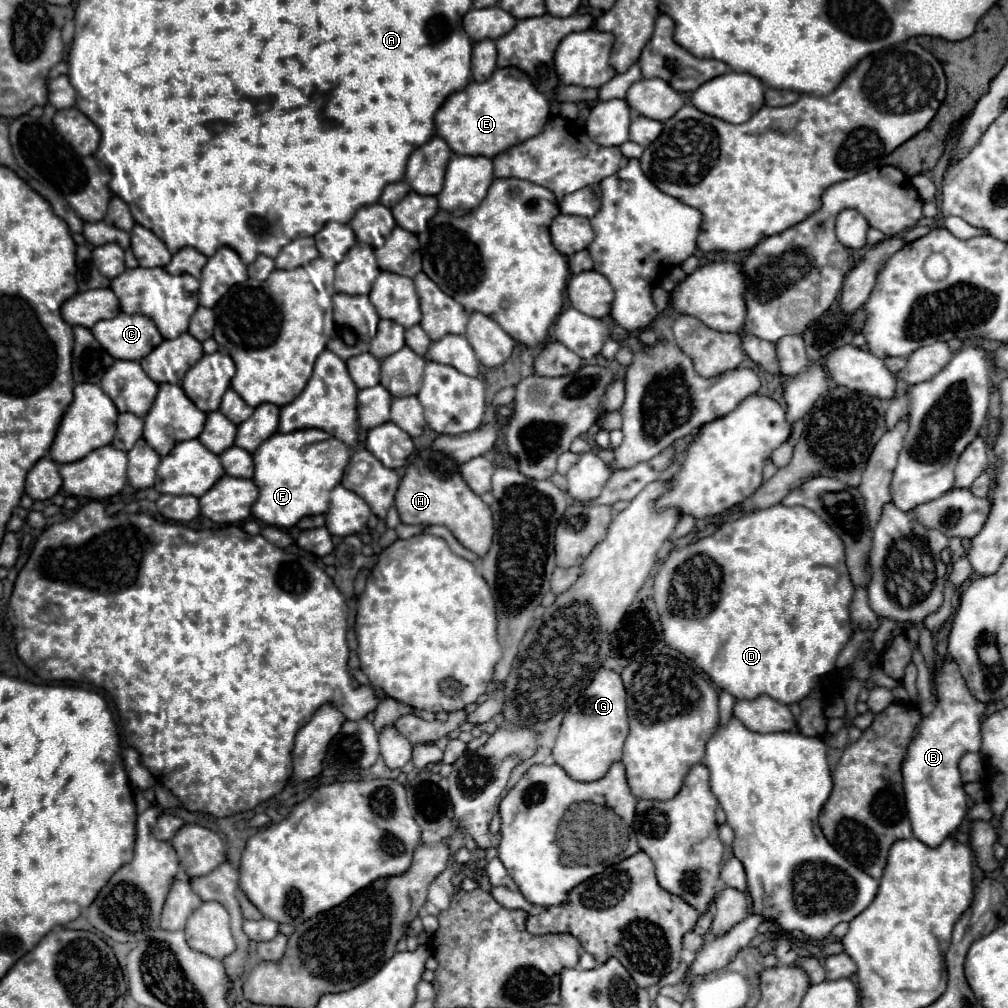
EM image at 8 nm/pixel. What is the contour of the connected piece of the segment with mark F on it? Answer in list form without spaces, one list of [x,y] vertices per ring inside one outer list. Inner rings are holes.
[[[296,430],[290,434],[276,432],[254,452],[254,484],[260,490],[258,500],[252,506],[252,514],[262,522],[278,528],[290,528],[304,516],[326,514],[330,504],[330,490],[340,484],[350,452],[334,436],[322,430]]]

